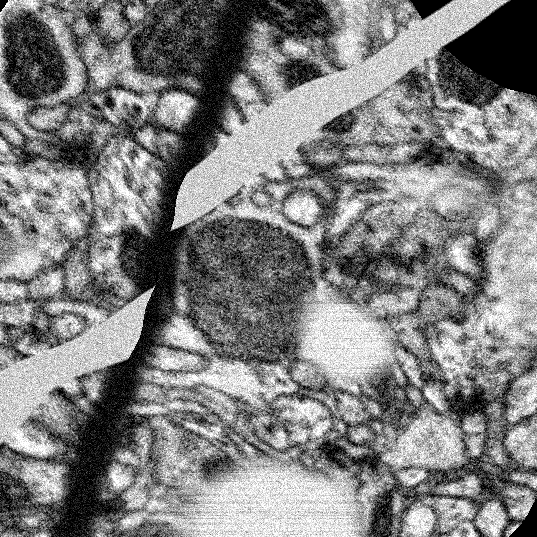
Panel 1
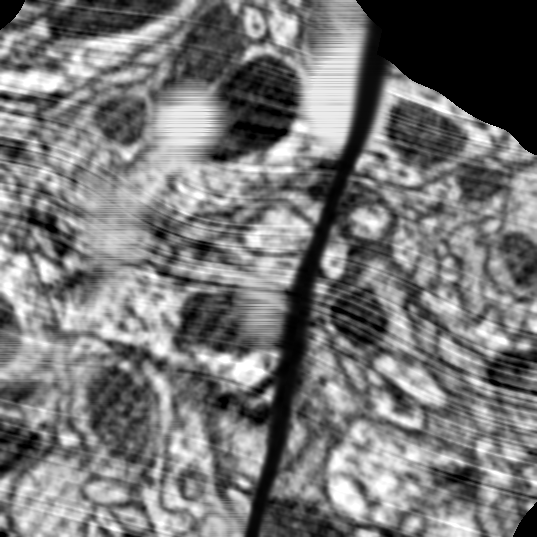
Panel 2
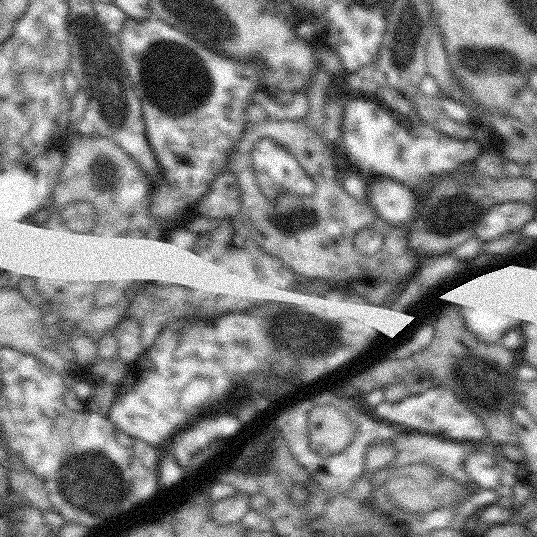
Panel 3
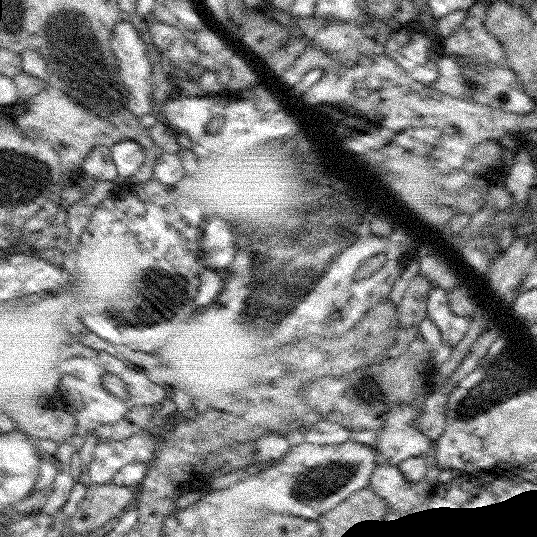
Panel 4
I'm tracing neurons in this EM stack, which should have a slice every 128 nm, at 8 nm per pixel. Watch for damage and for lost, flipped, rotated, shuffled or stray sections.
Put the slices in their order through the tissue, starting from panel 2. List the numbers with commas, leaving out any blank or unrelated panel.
2, 3, 4, 1

